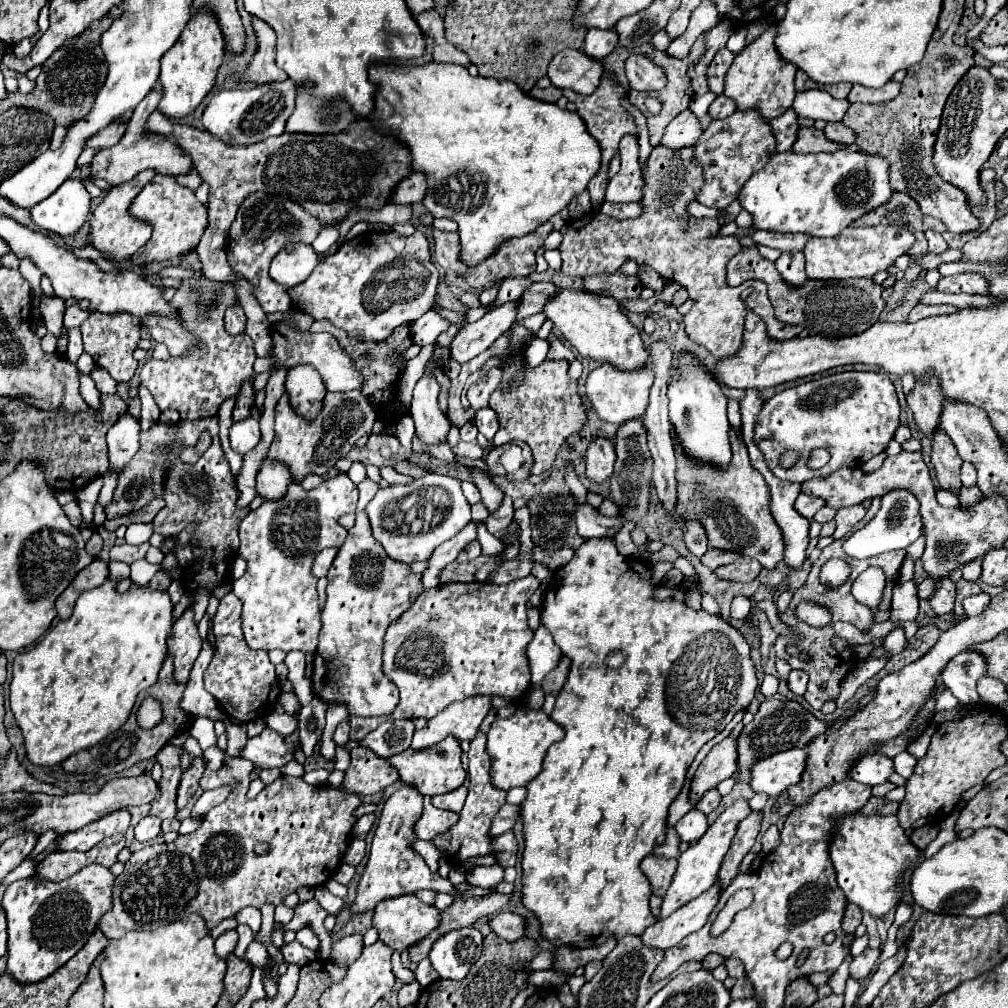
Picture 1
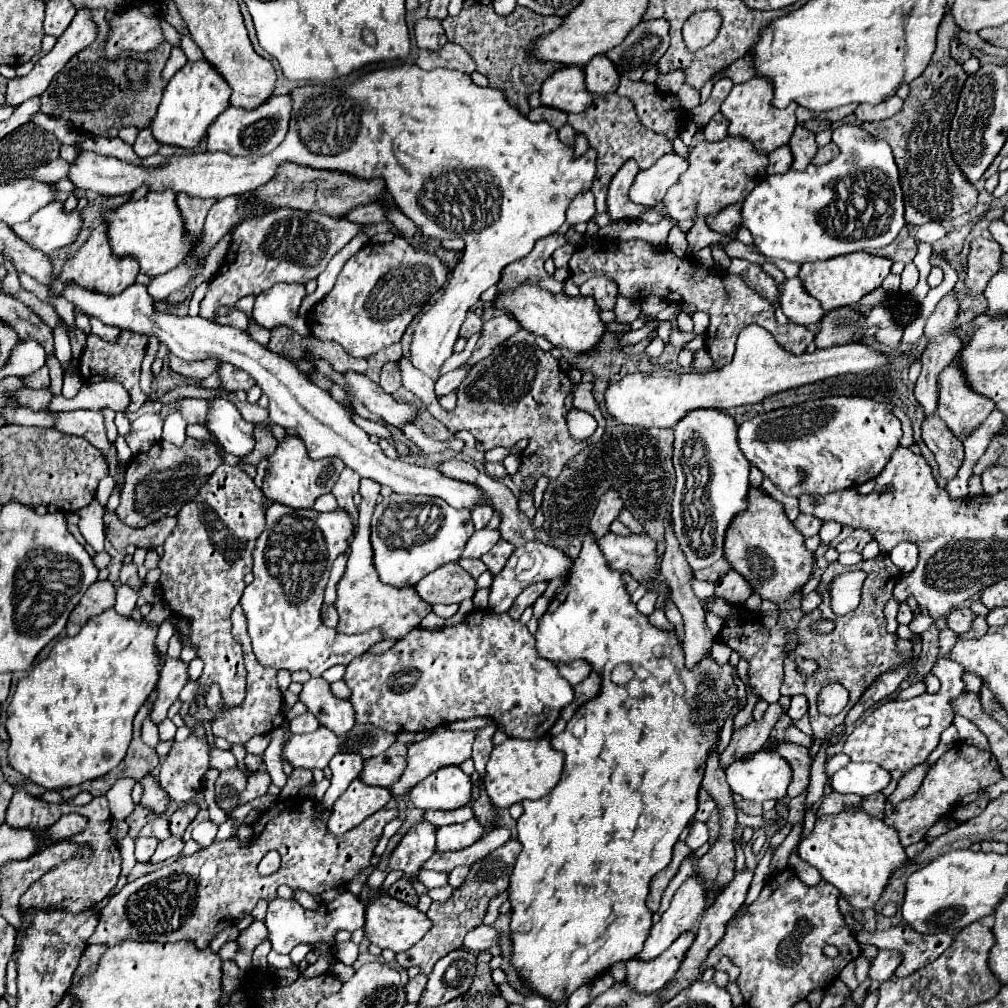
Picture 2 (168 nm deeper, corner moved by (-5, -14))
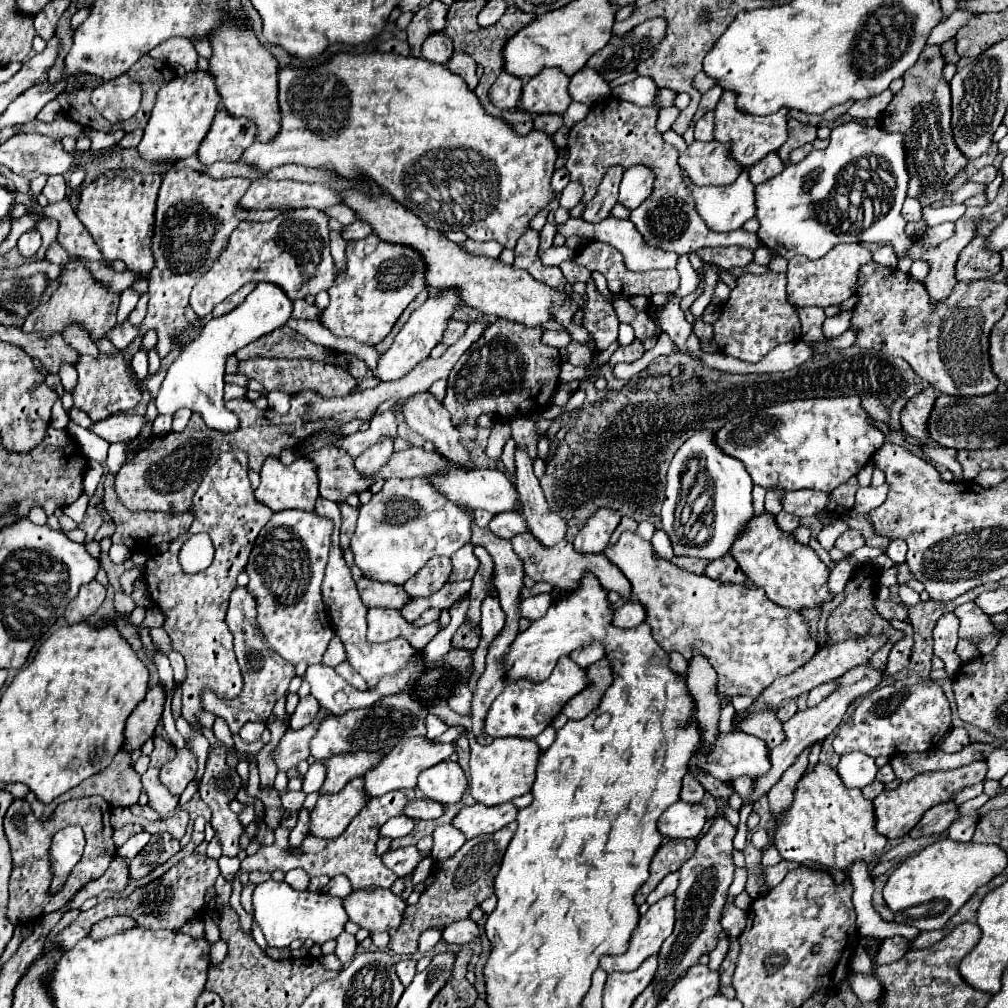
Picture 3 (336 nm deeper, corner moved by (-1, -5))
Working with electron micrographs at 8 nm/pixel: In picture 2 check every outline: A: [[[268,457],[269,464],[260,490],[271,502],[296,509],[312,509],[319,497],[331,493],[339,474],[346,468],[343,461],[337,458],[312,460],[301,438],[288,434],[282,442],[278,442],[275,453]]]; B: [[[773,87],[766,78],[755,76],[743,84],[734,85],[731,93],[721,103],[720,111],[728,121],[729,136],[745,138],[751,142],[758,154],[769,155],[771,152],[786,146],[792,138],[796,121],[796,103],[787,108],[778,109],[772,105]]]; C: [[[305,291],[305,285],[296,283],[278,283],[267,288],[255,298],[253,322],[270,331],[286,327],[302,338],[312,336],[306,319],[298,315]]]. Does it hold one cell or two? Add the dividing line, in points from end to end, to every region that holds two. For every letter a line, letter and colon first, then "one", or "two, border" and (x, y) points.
A: one
B: one
C: one

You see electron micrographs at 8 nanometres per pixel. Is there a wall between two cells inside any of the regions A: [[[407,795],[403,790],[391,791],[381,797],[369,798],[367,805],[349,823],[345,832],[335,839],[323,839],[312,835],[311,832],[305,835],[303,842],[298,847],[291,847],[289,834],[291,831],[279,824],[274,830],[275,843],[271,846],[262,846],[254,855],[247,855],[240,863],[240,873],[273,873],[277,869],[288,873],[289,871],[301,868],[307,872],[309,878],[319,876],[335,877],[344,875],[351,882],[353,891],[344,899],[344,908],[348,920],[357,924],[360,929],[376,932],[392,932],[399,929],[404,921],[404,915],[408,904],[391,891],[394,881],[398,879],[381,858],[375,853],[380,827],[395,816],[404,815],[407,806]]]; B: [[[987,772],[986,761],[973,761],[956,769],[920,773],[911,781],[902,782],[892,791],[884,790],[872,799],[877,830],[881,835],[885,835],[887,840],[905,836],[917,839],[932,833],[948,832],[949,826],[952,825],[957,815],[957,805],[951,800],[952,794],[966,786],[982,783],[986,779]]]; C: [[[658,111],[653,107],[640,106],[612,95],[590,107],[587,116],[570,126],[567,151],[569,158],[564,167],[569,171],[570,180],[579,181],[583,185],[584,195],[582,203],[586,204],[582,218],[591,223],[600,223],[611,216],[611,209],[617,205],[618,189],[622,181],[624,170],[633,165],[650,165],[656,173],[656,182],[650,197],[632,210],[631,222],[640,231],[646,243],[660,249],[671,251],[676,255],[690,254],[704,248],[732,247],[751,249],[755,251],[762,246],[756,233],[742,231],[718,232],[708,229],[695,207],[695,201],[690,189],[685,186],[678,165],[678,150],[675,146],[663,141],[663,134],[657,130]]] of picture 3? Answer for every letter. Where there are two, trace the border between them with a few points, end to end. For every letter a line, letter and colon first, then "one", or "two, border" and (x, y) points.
A: two, border (389, 888), (371, 887), (354, 890)
B: two, border (950, 799), (939, 801), (932, 805), (908, 831), (908, 835)
C: two, border (624, 169), (618, 163), (613, 164), (604, 173), (596, 192), (586, 204)

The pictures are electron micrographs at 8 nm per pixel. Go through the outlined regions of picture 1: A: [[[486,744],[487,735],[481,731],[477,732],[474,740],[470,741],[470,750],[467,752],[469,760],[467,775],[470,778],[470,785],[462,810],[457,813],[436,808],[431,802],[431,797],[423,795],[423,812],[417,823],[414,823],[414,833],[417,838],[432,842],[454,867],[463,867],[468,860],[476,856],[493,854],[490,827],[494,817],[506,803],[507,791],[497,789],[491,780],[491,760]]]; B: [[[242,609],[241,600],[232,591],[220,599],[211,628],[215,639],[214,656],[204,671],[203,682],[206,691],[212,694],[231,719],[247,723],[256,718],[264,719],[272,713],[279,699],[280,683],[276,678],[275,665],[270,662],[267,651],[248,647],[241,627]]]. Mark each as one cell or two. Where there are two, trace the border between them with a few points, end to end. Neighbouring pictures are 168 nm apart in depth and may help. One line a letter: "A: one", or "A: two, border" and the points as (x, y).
A: two, border (459, 813), (457, 820), (440, 832), (432, 841)
B: one

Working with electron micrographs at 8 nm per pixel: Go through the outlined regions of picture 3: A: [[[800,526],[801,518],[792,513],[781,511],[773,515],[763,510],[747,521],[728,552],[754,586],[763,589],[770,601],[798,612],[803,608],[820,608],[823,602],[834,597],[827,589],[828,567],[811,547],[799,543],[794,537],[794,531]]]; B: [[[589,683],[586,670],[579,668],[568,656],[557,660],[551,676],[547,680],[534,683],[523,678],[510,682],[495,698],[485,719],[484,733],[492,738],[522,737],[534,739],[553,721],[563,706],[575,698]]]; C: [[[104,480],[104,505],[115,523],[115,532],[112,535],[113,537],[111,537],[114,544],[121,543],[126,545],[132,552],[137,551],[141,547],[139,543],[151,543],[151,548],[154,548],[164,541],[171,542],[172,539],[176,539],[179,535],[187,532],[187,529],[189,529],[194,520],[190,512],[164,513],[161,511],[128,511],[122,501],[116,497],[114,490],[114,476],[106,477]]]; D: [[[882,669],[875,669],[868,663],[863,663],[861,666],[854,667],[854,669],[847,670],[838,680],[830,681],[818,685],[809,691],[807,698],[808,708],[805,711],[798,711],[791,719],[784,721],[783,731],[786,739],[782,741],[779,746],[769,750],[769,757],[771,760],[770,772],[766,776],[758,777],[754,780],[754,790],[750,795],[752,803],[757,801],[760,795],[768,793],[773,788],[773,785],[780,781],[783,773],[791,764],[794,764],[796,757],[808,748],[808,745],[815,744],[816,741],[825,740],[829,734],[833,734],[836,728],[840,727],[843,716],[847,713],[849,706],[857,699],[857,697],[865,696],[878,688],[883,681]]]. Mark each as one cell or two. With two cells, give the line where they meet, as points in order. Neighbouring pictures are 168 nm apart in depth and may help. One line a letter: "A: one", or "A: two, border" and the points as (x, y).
A: two, border (775, 515), (774, 520), (776, 524), (783, 530), (793, 534)
B: one
C: one
D: two, border (837, 681), (835, 690), (815, 706), (808, 707)

